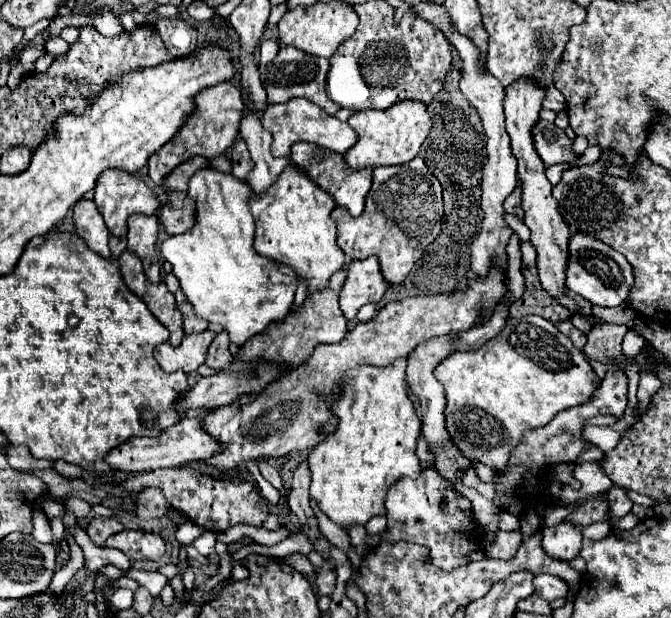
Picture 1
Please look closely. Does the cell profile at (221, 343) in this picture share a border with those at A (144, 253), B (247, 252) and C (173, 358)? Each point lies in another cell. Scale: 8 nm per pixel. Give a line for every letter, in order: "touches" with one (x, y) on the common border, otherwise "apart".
A: apart
B: touches (227, 334)
C: touches (208, 348)

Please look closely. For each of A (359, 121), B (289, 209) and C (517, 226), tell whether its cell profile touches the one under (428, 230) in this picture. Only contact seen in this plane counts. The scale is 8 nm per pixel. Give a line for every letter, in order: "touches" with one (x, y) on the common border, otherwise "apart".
A: touches (396, 164)
B: touches (336, 235)
C: apart

